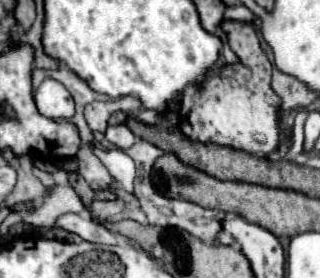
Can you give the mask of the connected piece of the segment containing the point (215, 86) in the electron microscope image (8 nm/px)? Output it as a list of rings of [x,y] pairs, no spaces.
[[[224,21],[222,23],[222,31],[228,37],[228,45],[232,47],[232,51],[238,55],[238,63],[232,65],[222,65],[222,67],[212,67],[212,97],[208,97],[208,75],[202,81],[202,85],[198,83],[190,83],[184,91],[182,91],[182,105],[180,105],[180,131],[194,139],[194,141],[202,141],[202,143],[216,143],[216,145],[228,145],[252,155],[268,155],[278,147],[278,109],[280,109],[280,97],[276,97],[276,93],[270,89],[270,61],[264,55],[264,51],[260,49],[260,39],[252,27],[252,23],[240,23],[240,21]]]

